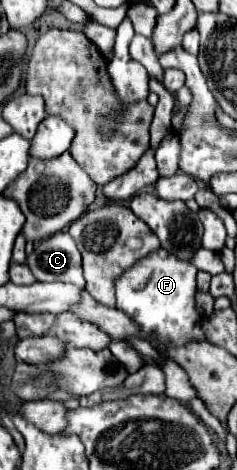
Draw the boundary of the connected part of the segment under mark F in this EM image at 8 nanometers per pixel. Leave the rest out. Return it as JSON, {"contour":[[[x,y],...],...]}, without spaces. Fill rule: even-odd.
{"contour":[[[160,249],[118,277],[116,307],[136,321],[142,333],[154,335],[158,347],[182,347],[188,343],[206,341],[202,329],[204,317],[196,309],[196,273],[198,269],[192,263],[178,261],[178,257],[170,257],[170,253]]]}

